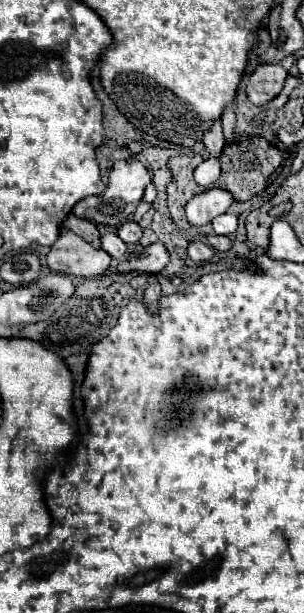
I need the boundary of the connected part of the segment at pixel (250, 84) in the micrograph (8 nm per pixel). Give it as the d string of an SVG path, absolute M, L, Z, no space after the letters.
M257 65L247 79L247 97L253 105L263 107L283 89L287 71L281 65Z

